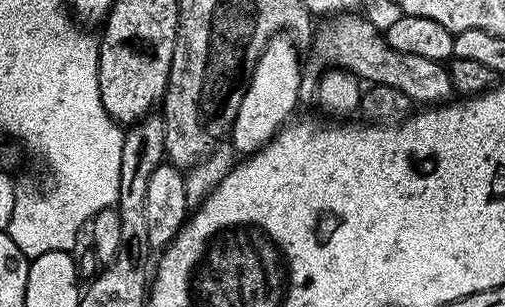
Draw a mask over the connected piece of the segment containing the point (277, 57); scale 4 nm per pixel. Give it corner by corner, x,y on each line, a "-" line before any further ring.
285,35
274,36
265,46
252,71
249,86
229,134
230,144
236,154
247,157
260,151
292,118
290,115
299,101
301,91
301,67
297,54
296,44

